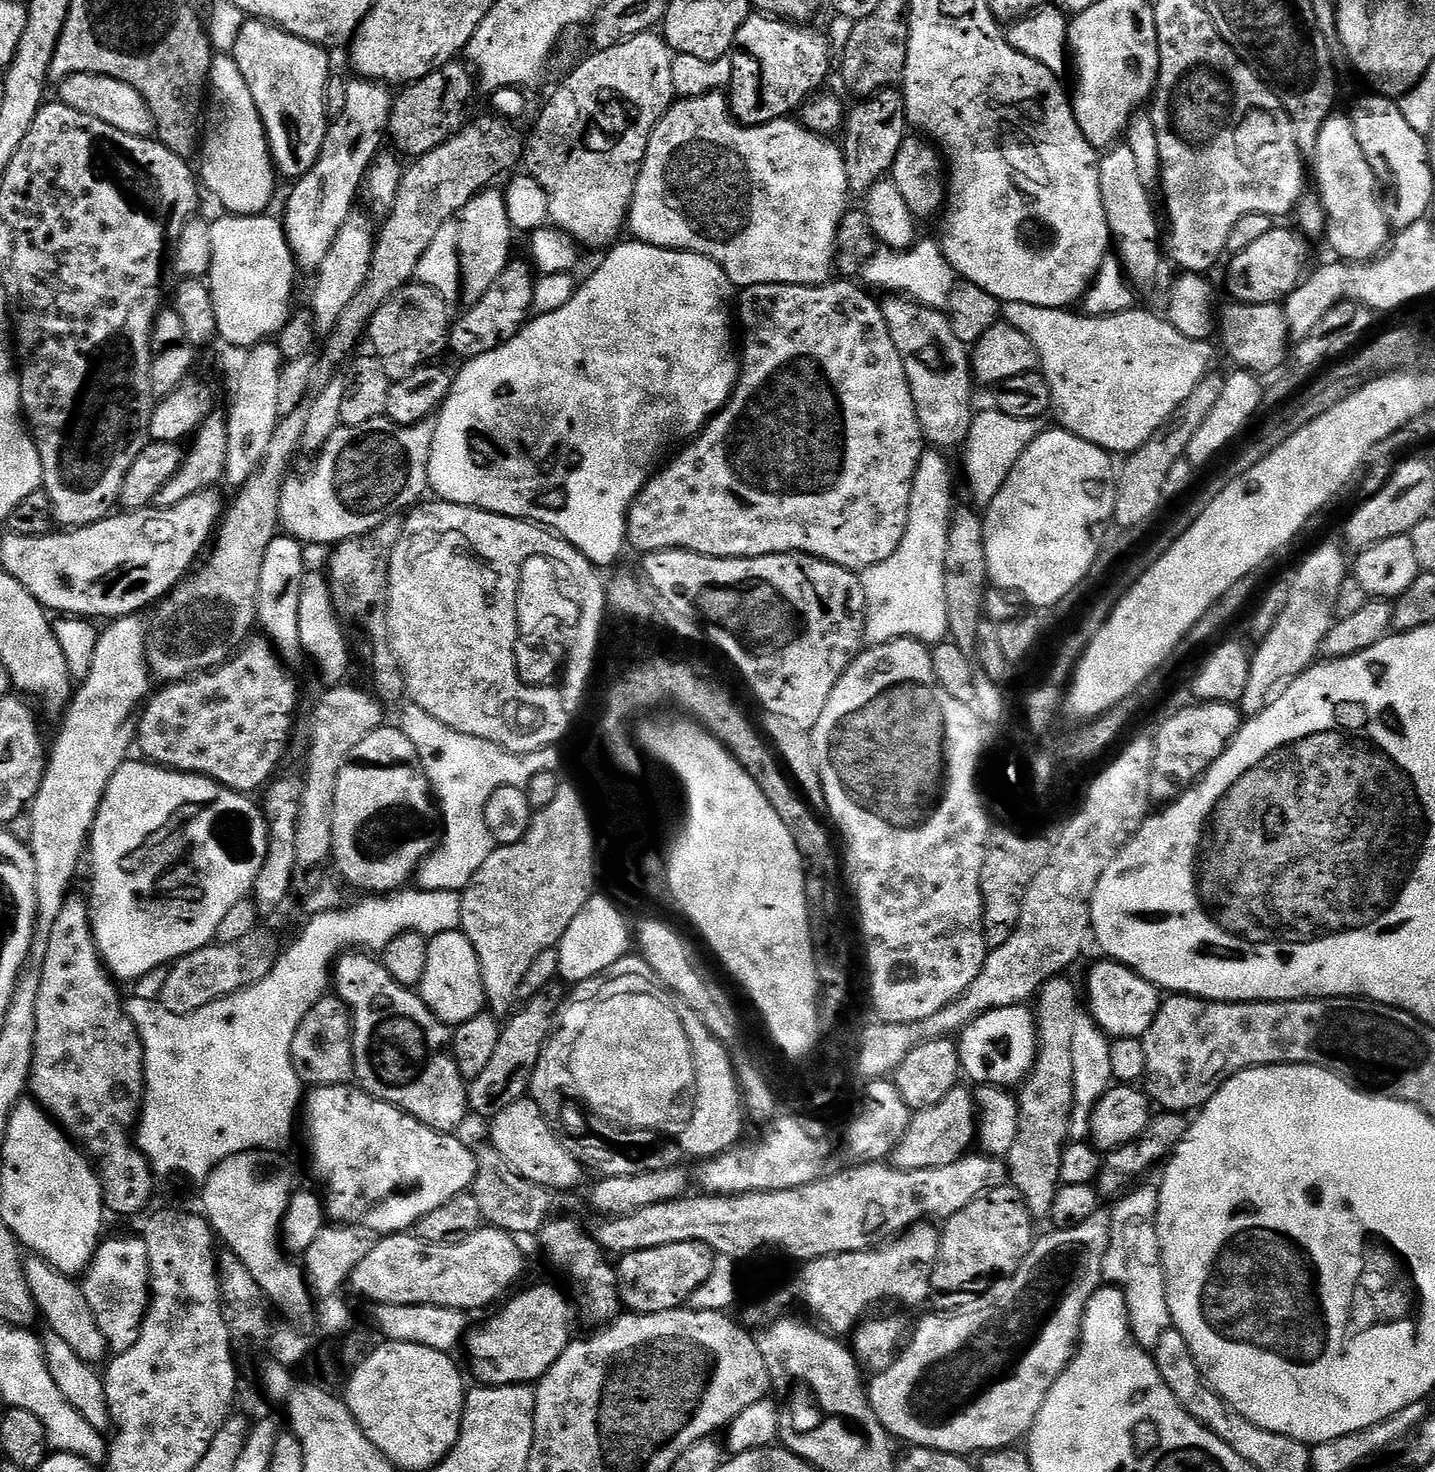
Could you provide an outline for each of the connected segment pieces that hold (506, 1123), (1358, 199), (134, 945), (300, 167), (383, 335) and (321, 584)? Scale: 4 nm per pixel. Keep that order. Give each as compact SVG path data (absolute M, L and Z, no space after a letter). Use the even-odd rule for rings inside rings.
M531 1098L515 1100L496 1116L491 1117L492 1136L490 1143L506 1158L506 1162L522 1178L535 1184L541 1184L549 1190L576 1190L580 1179L586 1176L584 1165L579 1164L562 1146L562 1142L554 1135L544 1120L542 1110Z
M1333 111L1318 130L1316 149L1310 154L1310 168L1316 171L1316 184L1328 219L1326 241L1344 262L1371 262L1390 244L1390 225L1380 203L1376 179L1354 138L1352 117ZM1389 232L1389 236L1388 236Z
M140 758L129 759L117 770L114 778L110 778L104 801L100 803L96 821L92 824L92 834L86 845L87 859L92 859L92 889L89 890L88 896L86 895L86 908L90 913L92 942L96 945L104 967L117 981L140 980L143 976L150 975L155 968L163 969L181 960L186 954L201 951L205 946L211 945L216 938L218 922L226 914L226 910L253 891L260 867L268 859L270 833L261 805L257 801L255 804L252 799L251 795L230 790L216 780L209 780L207 776L161 768Z
M255 18L245 19L240 27L238 42L231 52L238 70L242 70L242 78L246 78L246 86L250 86L250 98L254 98L254 106L258 106L258 114L262 118L264 133L268 139L268 152L272 156L272 167L281 177L299 178L307 174L318 162L318 154L322 150L322 142L328 133L330 118L324 105L324 91L330 75L328 56L319 44L311 44L294 34L284 32L275 24Z
M419 282L407 284L405 288L399 288L393 296L373 315L368 324L367 339L372 339L371 351L382 362L382 370L386 370L389 380L401 380L410 374L415 368L423 368L425 364L435 361L440 351L445 351L450 331L450 319L448 320L449 301L443 300L430 286Z
M305 571L300 587L300 601L298 602L298 634L300 647L305 657L316 663L320 676L328 686L345 683L348 663L352 656L348 653L348 640L344 637L344 628L336 607L332 605L332 586L323 571Z

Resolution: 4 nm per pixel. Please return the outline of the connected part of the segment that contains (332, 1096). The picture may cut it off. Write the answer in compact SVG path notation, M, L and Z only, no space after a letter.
M335 1084L312 1088L302 1104L302 1120L308 1123L308 1144L312 1147L312 1168L328 1184L326 1216L337 1224L361 1224L378 1234L404 1234L430 1210L469 1191L476 1173L476 1153L456 1134L436 1132L408 1112L374 1098L359 1086Z

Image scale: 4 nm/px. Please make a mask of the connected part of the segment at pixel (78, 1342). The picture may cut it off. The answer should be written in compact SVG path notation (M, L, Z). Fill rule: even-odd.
M29 1255L23 1261L23 1268L26 1286L34 1298L37 1313L48 1323L47 1331L58 1334L58 1338L68 1343L70 1350L74 1350L74 1354L87 1364L99 1365L99 1360L109 1355L108 1343L106 1338L102 1338L102 1330L98 1330L98 1322L86 1302L83 1287L75 1279L54 1270L54 1266L47 1264L41 1256Z

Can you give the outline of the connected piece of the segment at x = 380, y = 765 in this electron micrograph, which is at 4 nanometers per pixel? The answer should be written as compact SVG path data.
M381 726L374 729L342 762L338 770L338 778L334 786L334 806L332 807L332 834L330 837L330 864L336 867L336 872L352 888L361 888L364 894L387 894L403 889L416 875L416 869L423 864L425 858L436 848L438 843L438 808L434 803L434 793L431 784L428 783L428 776L424 772L424 767L420 764L418 750L414 750L414 742L406 738L406 734L401 732L399 727Z

